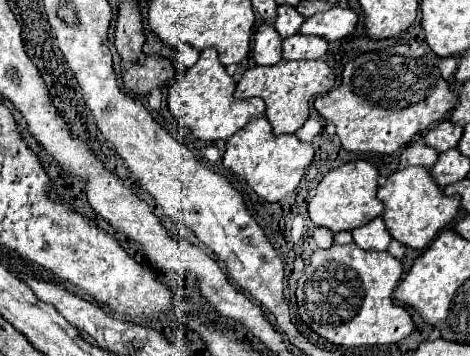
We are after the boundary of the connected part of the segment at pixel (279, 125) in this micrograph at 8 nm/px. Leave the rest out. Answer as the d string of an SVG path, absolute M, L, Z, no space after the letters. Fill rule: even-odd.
M280 60L274 66L248 68L236 86L236 96L238 98L252 98L252 96L264 98L266 118L270 120L274 134L286 134L286 132L296 132L308 120L310 98L332 90L334 82L336 82L336 76L324 60L302 60L302 62Z

